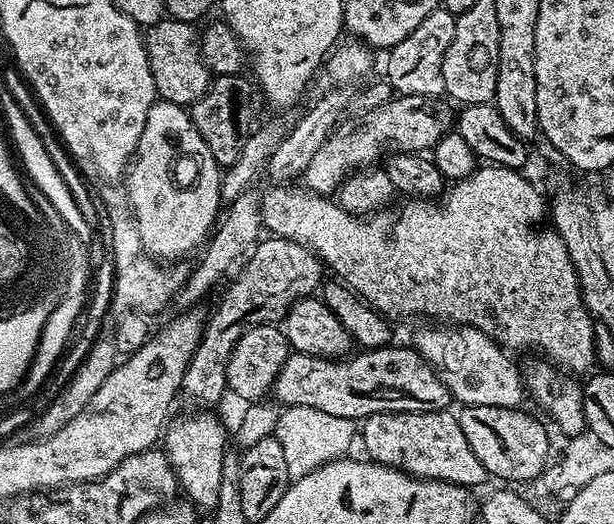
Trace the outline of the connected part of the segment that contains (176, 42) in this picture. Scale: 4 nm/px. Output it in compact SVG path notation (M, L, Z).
M162 19L146 30L145 40L156 96L189 107L204 94L211 82L211 72L200 55L196 26L189 21Z

